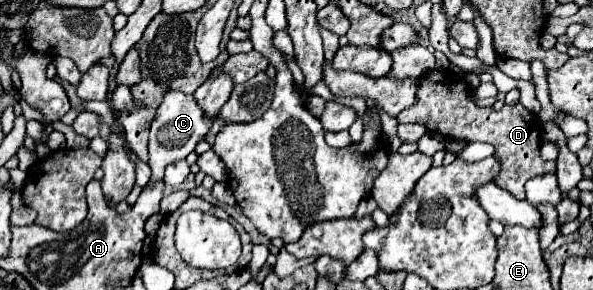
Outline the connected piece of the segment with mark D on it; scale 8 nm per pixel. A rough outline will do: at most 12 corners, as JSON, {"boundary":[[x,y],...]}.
{"boundary":[[430,71],[398,123],[496,147],[496,185],[524,199],[554,173],[540,119],[520,103],[480,109],[452,71]]}

